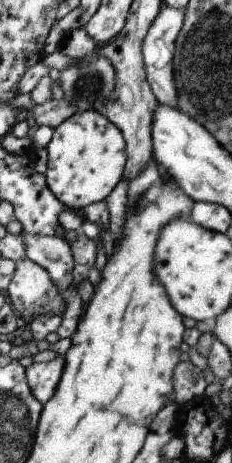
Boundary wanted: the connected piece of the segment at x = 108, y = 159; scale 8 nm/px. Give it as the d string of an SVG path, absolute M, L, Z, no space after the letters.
M77 111L64 120L53 133L48 150L48 165L44 173L48 189L62 202L66 210L81 210L89 204L101 202L119 184L126 165L126 140L122 132L106 116L95 111Z

